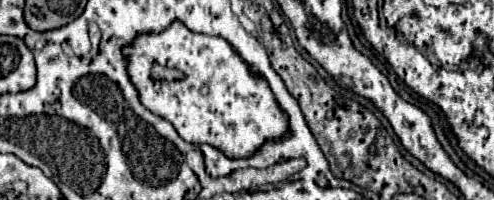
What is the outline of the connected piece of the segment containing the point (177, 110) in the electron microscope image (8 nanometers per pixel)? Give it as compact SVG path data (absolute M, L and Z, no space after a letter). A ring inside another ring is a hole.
M175 20L171 22L171 26L167 26L167 30L159 34L137 34L131 44L123 46L123 56L127 60L127 72L139 94L141 104L153 114L169 120L179 132L179 136L187 142L209 144L221 150L227 158L249 158L251 154L259 152L265 142L281 140L289 134L287 114L275 102L275 94L271 92L269 82L263 76L253 74L251 66L247 66L247 62L243 62L243 58L235 54L233 46L225 38L191 32L187 30L187 26L183 26L183 22ZM153 62L177 68L185 72L185 78L177 82L153 82L149 74Z

